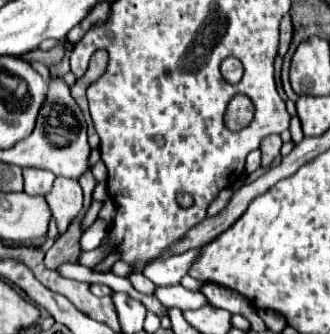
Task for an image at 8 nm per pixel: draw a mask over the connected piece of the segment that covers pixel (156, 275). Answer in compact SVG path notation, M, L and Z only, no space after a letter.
M188 250L164 260L150 262L142 268L142 274L152 280L156 286L168 286L168 284L178 284L182 276L186 276L190 264L196 258L196 250Z

